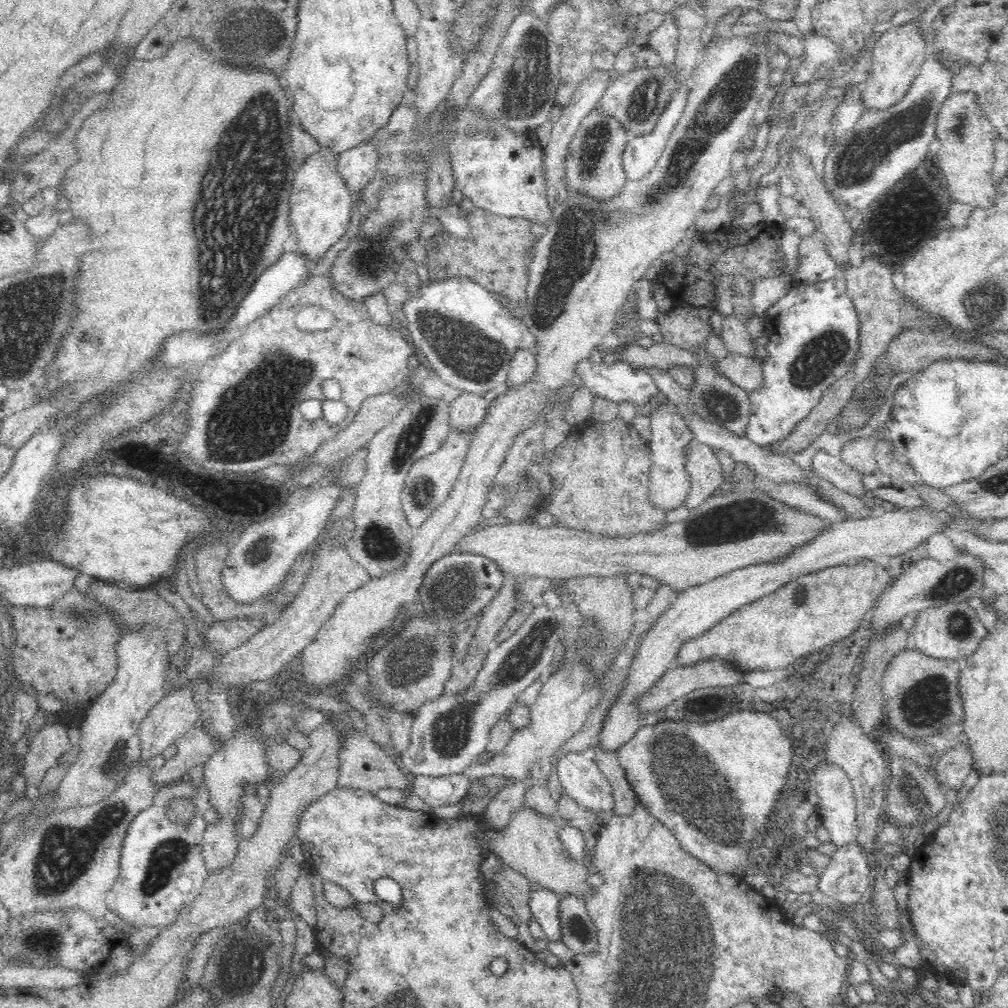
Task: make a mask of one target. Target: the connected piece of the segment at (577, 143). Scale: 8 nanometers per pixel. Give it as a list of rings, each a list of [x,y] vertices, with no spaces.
[[[593,111],[582,120],[578,132],[568,144],[568,154],[564,156],[564,181],[570,193],[582,193],[594,197],[599,202],[612,200],[627,181],[622,164],[622,154],[631,134],[616,117]]]

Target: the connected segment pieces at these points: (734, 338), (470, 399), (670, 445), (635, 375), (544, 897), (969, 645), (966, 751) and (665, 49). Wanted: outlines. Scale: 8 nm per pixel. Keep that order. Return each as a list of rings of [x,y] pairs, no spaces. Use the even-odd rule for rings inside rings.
[[[734,313],[731,317],[723,317],[723,335],[724,345],[728,348],[729,354],[742,355],[757,359],[754,340],[751,339],[751,334],[745,327],[745,324],[740,318],[737,318]]]
[[[462,392],[450,405],[449,425],[460,432],[472,432],[478,428],[487,413],[490,401],[484,395]]]
[[[667,402],[658,404],[657,409],[651,409],[651,468],[652,474],[649,476],[650,495],[649,501],[662,510],[676,510],[685,504],[687,496],[691,490],[690,477],[686,471],[686,448],[688,442],[693,438],[688,428],[685,418],[680,418],[676,407]]]
[[[584,358],[584,360],[580,360],[576,364],[574,372],[575,376],[583,381],[583,386],[588,387],[592,391],[592,395],[613,400],[618,405],[627,400],[635,406],[646,405],[648,407],[648,402],[652,398],[657,398],[658,392],[661,391],[656,385],[656,381],[652,379],[652,375],[646,371],[646,368],[636,367],[624,361],[612,364],[604,361],[592,363],[589,358]]]
[[[534,888],[531,893],[531,913],[532,918],[537,920],[545,932],[547,940],[562,941],[562,930],[560,923],[560,901],[559,895],[551,890]]]
[[[967,601],[922,610],[910,632],[917,650],[935,659],[966,660],[980,646],[988,632],[976,613],[976,609],[970,607]]]
[[[949,748],[947,752],[936,756],[932,768],[943,790],[949,794],[962,787],[962,783],[972,772],[973,764],[970,748]]]
[[[666,14],[664,22],[654,32],[650,32],[650,36],[648,36],[648,47],[651,47],[661,56],[661,64],[672,69],[670,72],[672,75],[675,75],[673,62],[677,55],[678,41],[678,23],[672,14]]]

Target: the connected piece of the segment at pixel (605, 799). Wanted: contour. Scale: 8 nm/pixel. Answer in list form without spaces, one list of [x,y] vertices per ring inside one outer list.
[[[569,753],[557,763],[564,792],[578,805],[597,812],[612,812],[614,791],[610,781],[588,753]]]

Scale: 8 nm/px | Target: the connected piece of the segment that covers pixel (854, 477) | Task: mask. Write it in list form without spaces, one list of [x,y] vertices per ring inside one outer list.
[[[820,449],[812,457],[812,466],[818,477],[831,482],[839,490],[844,490],[844,492],[860,497],[860,499],[868,502],[871,507],[878,511],[878,501],[868,496],[867,492],[864,491],[864,483],[861,479],[862,474],[848,466],[840,456],[832,456]]]

